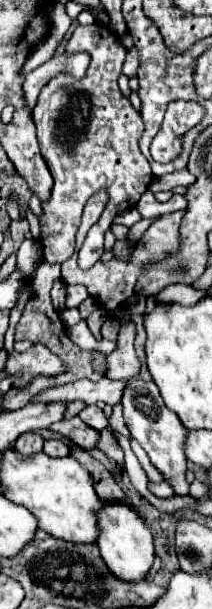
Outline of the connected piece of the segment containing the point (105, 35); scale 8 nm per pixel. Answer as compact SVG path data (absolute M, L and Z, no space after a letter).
M93 22L91 26L79 24L65 46L65 52L87 52L91 64L83 78L71 74L51 78L43 86L37 106L33 108L41 156L55 180L51 198L43 202L43 234L39 244L43 246L45 262L65 262L75 250L75 232L87 200L99 190L107 190L109 202L85 240L87 256L91 256L91 262L97 262L103 254L103 236L111 228L113 218L127 208L133 208L149 188L151 168L139 150L139 138L143 134L141 114L117 86L125 60L121 38L101 22Z

